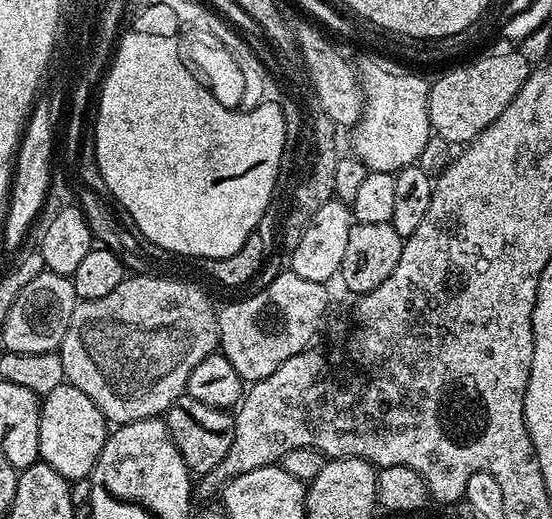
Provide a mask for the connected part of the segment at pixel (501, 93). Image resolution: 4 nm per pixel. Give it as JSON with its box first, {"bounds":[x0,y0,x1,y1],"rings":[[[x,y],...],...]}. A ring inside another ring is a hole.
{"bounds":[430,52,532,146],"rings":[[[494,52],[491,56],[481,56],[469,62],[459,62],[447,67],[443,71],[446,73],[430,85],[430,126],[433,135],[444,138],[451,146],[469,144],[489,124],[496,122],[496,118],[500,118],[500,114],[504,114],[504,110],[516,98],[516,94],[532,71],[532,64],[526,61],[526,56],[522,52]]]}

